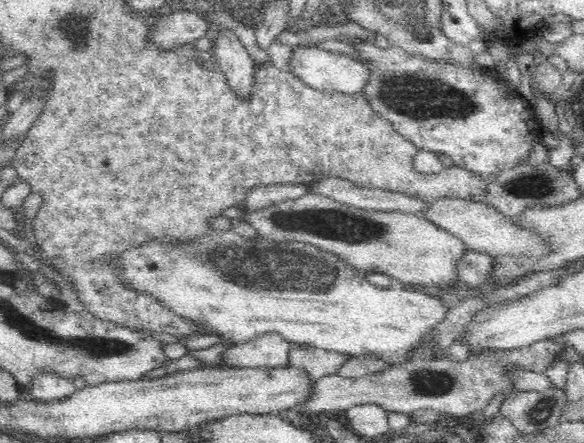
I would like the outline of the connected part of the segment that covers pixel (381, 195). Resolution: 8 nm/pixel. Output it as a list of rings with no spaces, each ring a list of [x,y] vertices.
[[[323,178],[308,185],[309,192],[328,196],[335,201],[349,207],[362,210],[375,210],[376,212],[405,212],[424,217],[428,210],[428,203],[406,196],[401,192],[392,192],[380,188],[366,188],[356,186],[348,179]]]

